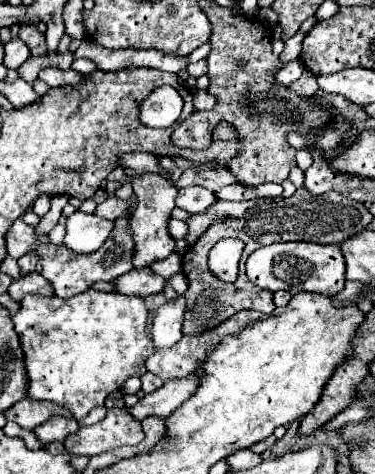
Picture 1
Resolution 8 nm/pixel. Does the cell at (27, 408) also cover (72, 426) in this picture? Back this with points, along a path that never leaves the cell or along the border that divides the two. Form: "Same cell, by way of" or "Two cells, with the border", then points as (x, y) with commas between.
Two cells, with the border (34, 432), (36, 427), (39, 427), (40, 425), (42, 425), (42, 423), (45, 423), (48, 419), (53, 418), (55, 414), (71, 416)

